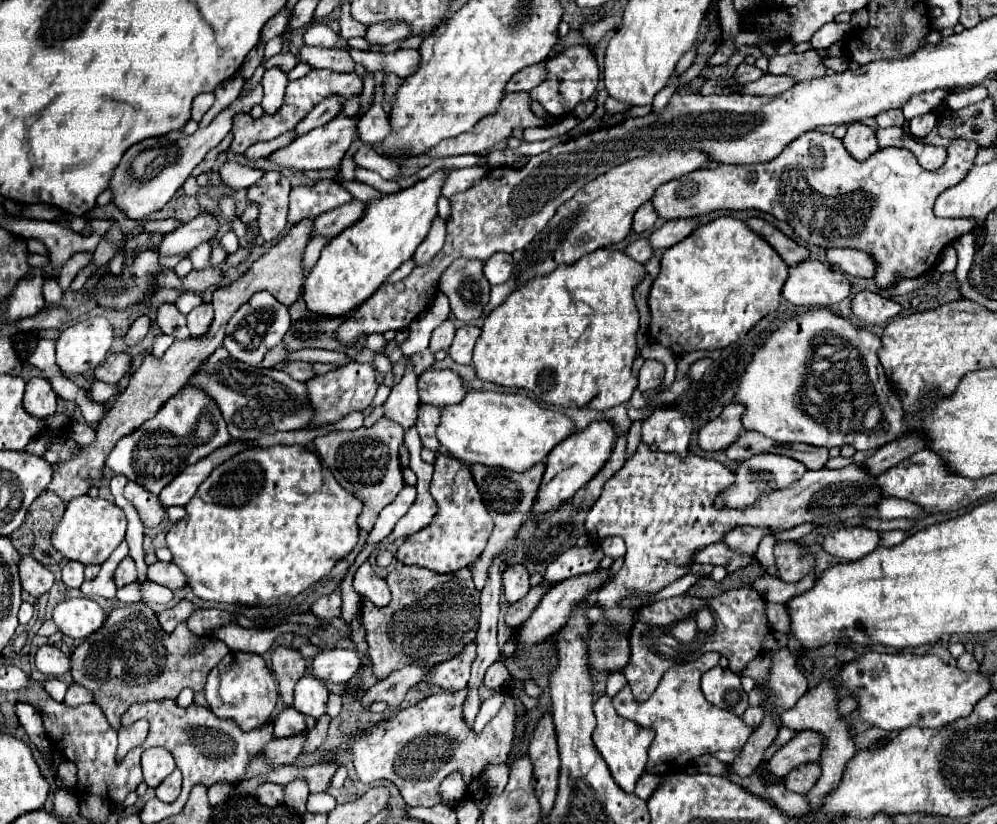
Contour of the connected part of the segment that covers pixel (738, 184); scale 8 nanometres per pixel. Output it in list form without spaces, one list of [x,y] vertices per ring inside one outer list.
[[[808,131],[792,141],[776,159],[768,163],[752,163],[752,165],[730,165],[716,163],[708,169],[696,169],[680,179],[668,181],[658,187],[652,197],[656,213],[664,219],[688,219],[696,215],[704,215],[716,209],[732,209],[746,211],[758,209],[774,215],[776,219],[788,223],[794,233],[808,245],[816,245],[822,249],[836,247],[852,247],[858,251],[872,253],[876,263],[874,283],[878,289],[892,287],[900,277],[922,277],[930,273],[936,265],[940,251],[952,245],[966,233],[972,233],[976,227],[976,219],[942,219],[934,215],[934,201],[940,191],[956,185],[964,173],[974,165],[974,159],[980,151],[978,143],[954,139],[948,145],[948,157],[944,165],[936,171],[928,171],[920,167],[912,151],[904,151],[898,147],[878,149],[864,161],[854,161],[852,155],[844,149],[842,141],[820,131]]]

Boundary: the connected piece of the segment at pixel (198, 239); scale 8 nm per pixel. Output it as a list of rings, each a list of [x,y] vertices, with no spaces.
[[[202,213],[190,223],[178,227],[176,231],[162,237],[156,253],[158,257],[180,257],[188,255],[194,247],[208,241],[218,231],[218,221],[214,215]]]

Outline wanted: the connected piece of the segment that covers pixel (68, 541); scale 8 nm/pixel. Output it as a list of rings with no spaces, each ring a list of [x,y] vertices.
[[[76,497],[72,501],[68,501],[66,505],[66,513],[58,525],[58,529],[52,533],[52,545],[66,557],[72,561],[80,561],[84,565],[88,563],[104,563],[112,551],[124,541],[126,537],[126,525],[128,519],[124,515],[124,511],[102,499],[102,497]]]

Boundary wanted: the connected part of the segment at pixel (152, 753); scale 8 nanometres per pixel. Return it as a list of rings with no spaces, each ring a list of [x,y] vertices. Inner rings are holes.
[[[148,749],[142,755],[142,771],[144,771],[144,781],[148,787],[158,787],[166,775],[170,775],[176,769],[176,763],[172,755],[166,749]]]

